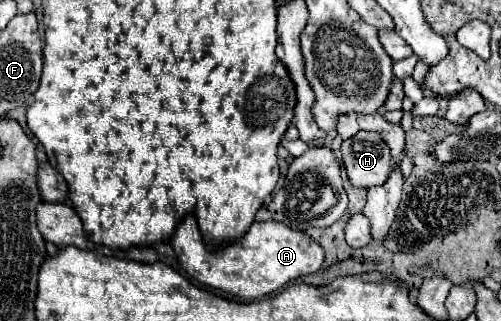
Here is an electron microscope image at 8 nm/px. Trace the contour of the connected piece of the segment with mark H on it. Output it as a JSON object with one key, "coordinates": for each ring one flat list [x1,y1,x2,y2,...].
{"coordinates":[[359,131,355,137,343,141,341,161,355,187,373,187,385,183,387,175,395,169,391,149,379,135,371,131]]}

